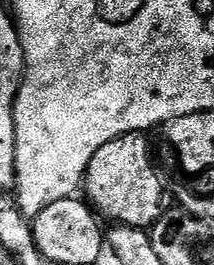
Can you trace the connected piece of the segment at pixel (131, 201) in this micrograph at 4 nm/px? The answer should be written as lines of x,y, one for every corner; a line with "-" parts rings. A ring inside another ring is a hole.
140,133
125,134
116,140
108,140
108,144
97,150
88,164
84,179
84,198
107,223
149,228
163,216
164,178
156,165
151,143
149,146
146,138
145,133

